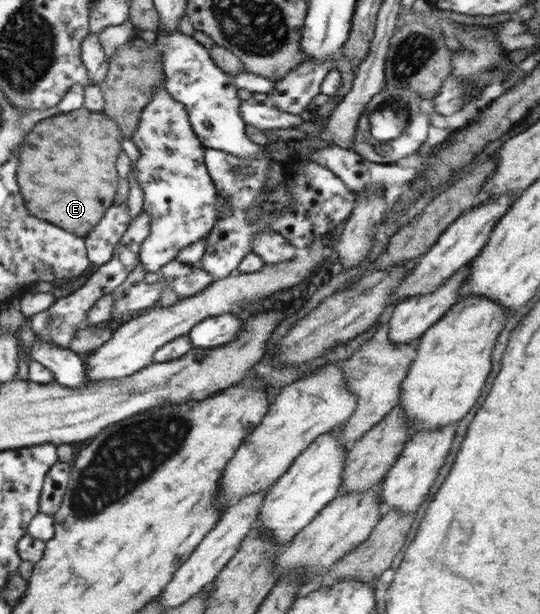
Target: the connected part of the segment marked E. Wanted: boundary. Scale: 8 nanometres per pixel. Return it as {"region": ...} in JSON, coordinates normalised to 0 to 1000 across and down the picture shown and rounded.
{"region":[[[243,67],[231,72],[202,99],[202,117],[187,143],[194,153],[194,181],[172,182],[154,174],[130,184],[78,195],[46,225],[44,244],[31,288],[46,334],[54,345],[81,360],[159,388],[163,379],[194,353],[219,322],[222,301],[219,259],[230,225],[244,225],[270,173],[285,163],[285,151],[307,143],[306,106],[300,83],[283,75],[257,75]]]}

